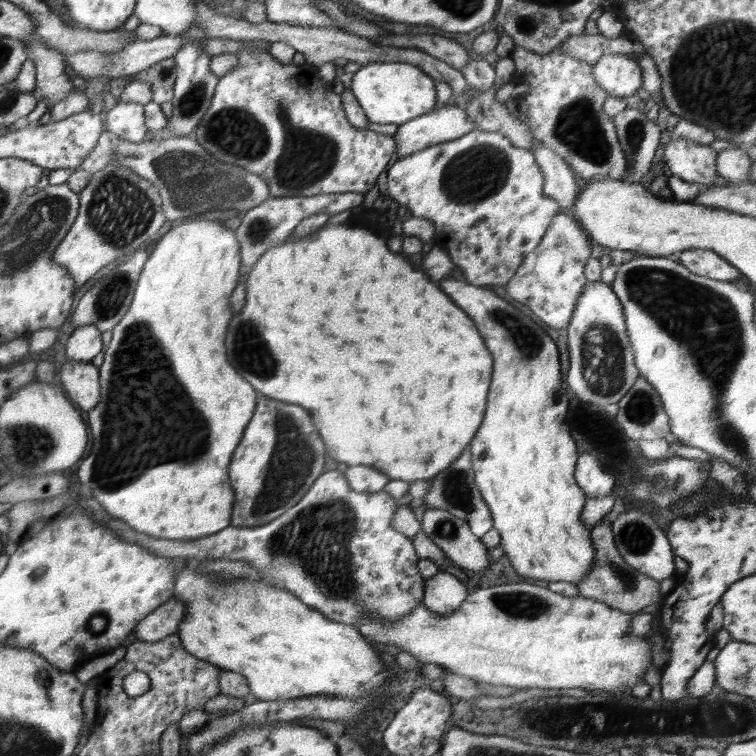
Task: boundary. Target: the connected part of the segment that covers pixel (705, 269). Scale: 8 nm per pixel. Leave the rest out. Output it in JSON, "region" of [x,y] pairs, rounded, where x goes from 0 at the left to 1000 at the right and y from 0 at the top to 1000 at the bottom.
{"region":[[[933,329],[905,331],[899,336],[902,348],[913,360],[934,365],[940,370],[971,370],[980,360],[958,341]]]}

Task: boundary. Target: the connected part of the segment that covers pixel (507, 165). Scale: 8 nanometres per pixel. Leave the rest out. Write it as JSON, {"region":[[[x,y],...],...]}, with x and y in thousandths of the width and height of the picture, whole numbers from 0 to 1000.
{"region":[[[630,169],[608,183],[566,193],[561,198],[549,200],[548,204],[540,204],[534,209],[526,210],[519,221],[512,225],[511,233],[512,251],[516,261],[524,265],[529,271],[538,274],[546,283],[546,287],[561,288],[574,296],[574,303],[577,304],[575,321],[595,339],[599,349],[611,357],[616,368],[615,372],[626,378],[668,378],[680,365],[680,361],[685,357],[693,341],[701,336],[701,333],[705,333],[706,328],[714,324],[714,319],[717,319],[720,310],[722,310],[722,304],[726,296],[730,295],[733,286],[743,280],[738,266],[720,257],[718,230],[702,200],[680,193],[673,183],[669,183],[669,180],[659,173],[638,173]]]}

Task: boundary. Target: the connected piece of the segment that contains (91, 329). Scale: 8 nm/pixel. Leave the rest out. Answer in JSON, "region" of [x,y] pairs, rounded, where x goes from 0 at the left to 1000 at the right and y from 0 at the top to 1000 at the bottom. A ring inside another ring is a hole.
{"region":[[[127,430],[104,431],[87,450],[87,475],[98,479],[122,479],[135,466],[134,439]]]}

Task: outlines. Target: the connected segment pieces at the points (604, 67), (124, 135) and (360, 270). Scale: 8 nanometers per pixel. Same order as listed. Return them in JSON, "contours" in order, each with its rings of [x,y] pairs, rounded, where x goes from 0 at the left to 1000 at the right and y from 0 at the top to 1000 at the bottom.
{"contours":[[[[802,71],[787,82],[783,98],[807,128],[831,128],[851,114],[848,87],[835,73]]],[[[156,135],[147,147],[138,148],[138,160],[140,175],[147,175],[157,185],[183,190],[193,180],[190,138]]],[[[458,299],[426,302],[402,317],[376,320],[362,331],[347,336],[325,373],[325,405],[317,410],[315,418],[307,421],[302,431],[299,463],[302,463],[302,479],[352,479],[352,481],[307,481],[315,489],[315,495],[349,524],[386,532],[399,540],[415,540],[405,545],[423,569],[423,577],[434,590],[434,601],[442,608],[458,611],[466,618],[489,616],[507,624],[517,635],[536,635],[541,639],[549,635],[569,636],[598,611],[603,611],[611,595],[618,594],[640,553],[643,524],[651,497],[652,474],[643,463],[627,426],[606,405],[601,405],[601,399],[595,399],[595,394],[574,373],[569,373],[563,362],[550,360],[532,339],[516,333],[508,315],[500,315],[492,307],[479,310],[479,302],[458,302]]]]}

